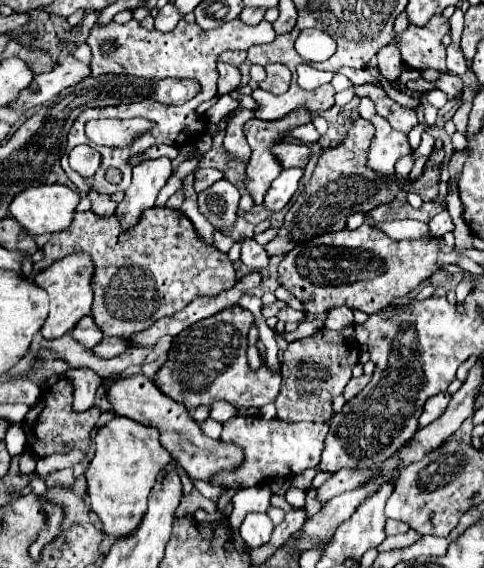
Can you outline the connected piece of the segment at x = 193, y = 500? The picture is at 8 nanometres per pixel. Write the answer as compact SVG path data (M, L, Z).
M196 489L190 493L190 495L184 495L182 501L180 501L180 507L176 511L176 517L184 517L186 513L194 513L196 509L204 509L208 513L214 513L216 511L216 503L206 499L202 493L198 493Z

